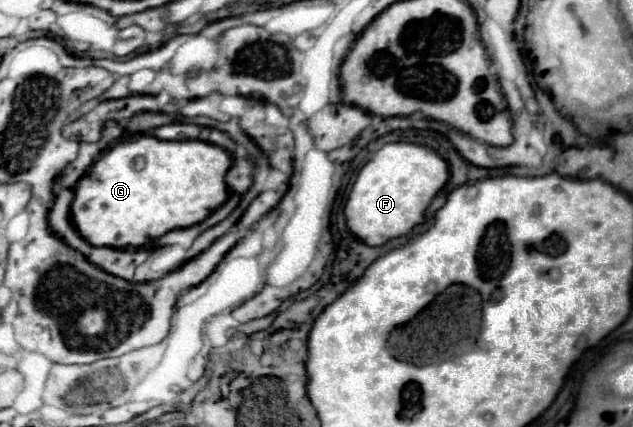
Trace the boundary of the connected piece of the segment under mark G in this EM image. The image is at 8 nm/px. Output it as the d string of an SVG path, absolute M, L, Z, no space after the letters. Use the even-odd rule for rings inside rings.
M140 134L116 142L74 186L72 222L94 246L142 248L176 228L202 222L228 198L226 172L232 158L224 148L202 140L160 140Z

